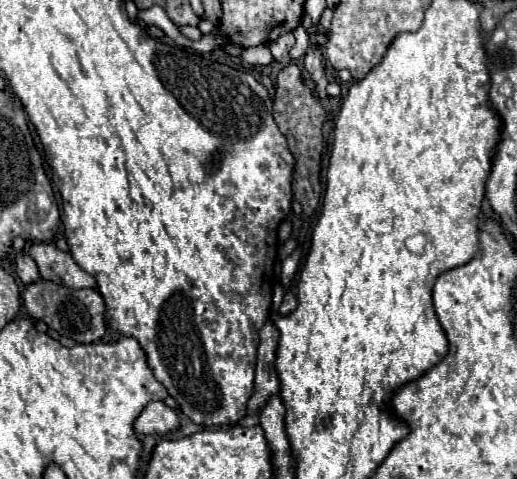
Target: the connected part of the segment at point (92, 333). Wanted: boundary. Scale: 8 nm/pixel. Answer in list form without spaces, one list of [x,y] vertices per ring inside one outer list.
[[[36,281],[24,291],[24,305],[32,319],[44,321],[60,335],[72,337],[76,343],[94,343],[106,333],[106,305],[96,289],[68,289],[52,281]]]

